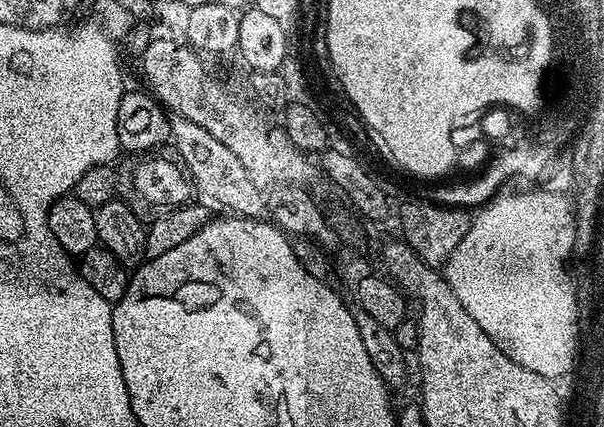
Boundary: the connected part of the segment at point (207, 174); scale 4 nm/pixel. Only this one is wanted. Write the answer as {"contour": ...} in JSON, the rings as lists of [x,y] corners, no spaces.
{"contour":[[[172,115],[170,117],[170,139],[188,172],[193,187],[193,196],[196,203],[210,210],[223,208],[225,212],[244,218],[259,218],[262,220],[270,217],[271,211],[268,199],[258,186],[249,177],[239,157],[224,147],[211,132],[194,124],[185,117]]]}

